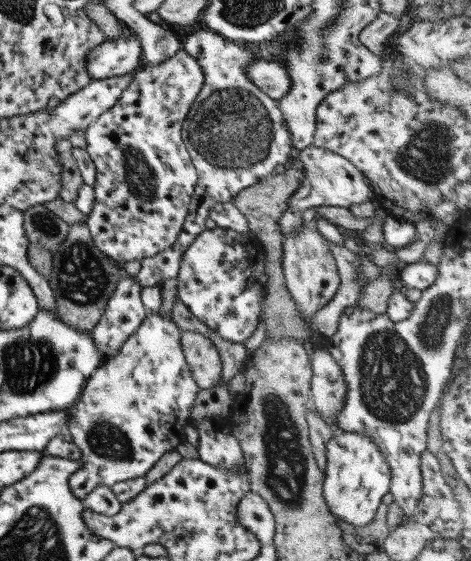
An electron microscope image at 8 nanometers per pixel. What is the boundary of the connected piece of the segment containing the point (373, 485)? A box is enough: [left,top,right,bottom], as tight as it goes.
[322,432,389,526]

